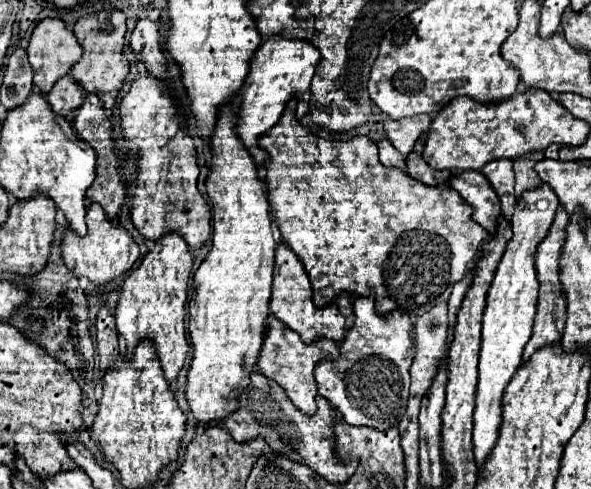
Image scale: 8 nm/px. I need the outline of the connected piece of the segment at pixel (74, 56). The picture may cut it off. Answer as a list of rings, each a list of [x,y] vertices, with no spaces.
[[[47,18],[35,26],[31,40],[29,40],[27,54],[29,54],[31,68],[33,68],[33,84],[39,88],[41,94],[49,94],[53,84],[71,72],[73,64],[81,58],[83,50],[79,46],[75,34],[71,30],[67,30],[67,26],[61,20],[49,20]]]

